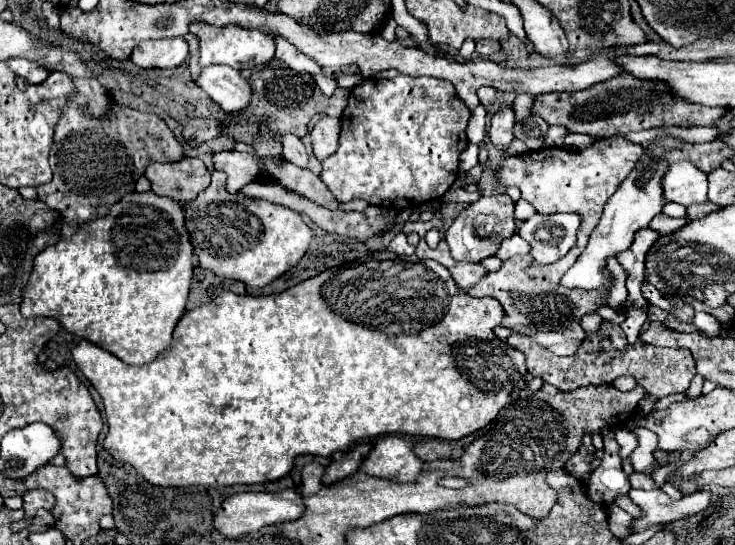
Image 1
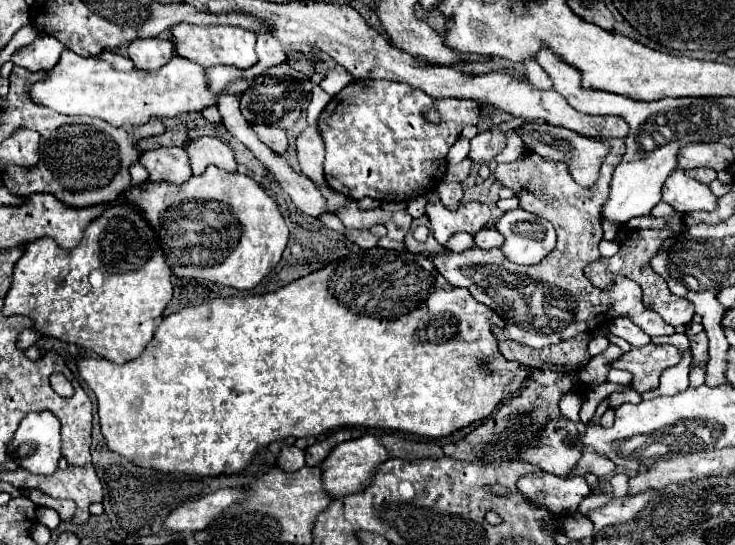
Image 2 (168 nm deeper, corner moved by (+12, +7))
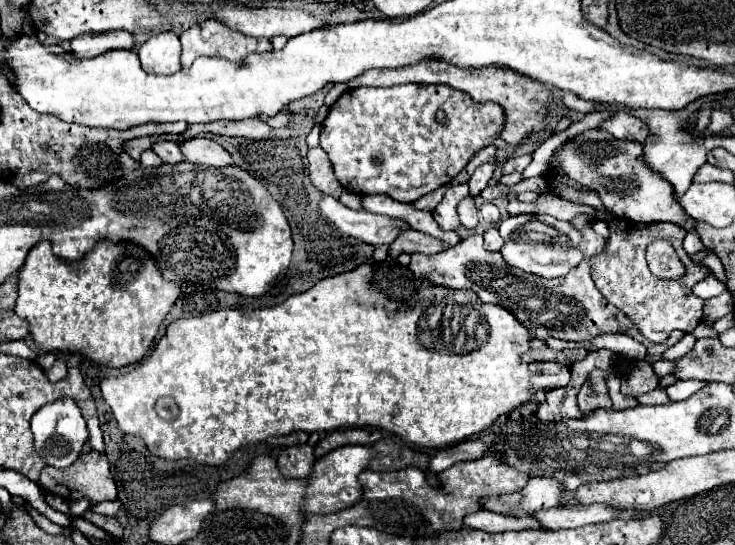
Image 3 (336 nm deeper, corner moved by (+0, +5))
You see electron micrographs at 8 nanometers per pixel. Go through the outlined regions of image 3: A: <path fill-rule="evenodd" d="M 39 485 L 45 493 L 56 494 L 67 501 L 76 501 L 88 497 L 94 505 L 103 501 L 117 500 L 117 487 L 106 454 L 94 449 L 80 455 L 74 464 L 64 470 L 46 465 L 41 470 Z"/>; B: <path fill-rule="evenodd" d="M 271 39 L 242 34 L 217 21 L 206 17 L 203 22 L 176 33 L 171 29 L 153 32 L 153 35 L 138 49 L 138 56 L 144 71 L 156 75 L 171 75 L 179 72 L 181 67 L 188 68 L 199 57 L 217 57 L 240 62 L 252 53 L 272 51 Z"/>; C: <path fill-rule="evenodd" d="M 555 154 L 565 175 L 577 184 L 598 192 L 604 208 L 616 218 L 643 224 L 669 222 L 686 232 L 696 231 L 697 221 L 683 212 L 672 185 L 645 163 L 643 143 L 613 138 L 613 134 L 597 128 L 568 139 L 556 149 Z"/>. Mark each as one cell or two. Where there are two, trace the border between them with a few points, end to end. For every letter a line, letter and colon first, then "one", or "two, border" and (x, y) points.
A: one
B: two, border (179, 33), (178, 42), (180, 45), (181, 66)
C: one

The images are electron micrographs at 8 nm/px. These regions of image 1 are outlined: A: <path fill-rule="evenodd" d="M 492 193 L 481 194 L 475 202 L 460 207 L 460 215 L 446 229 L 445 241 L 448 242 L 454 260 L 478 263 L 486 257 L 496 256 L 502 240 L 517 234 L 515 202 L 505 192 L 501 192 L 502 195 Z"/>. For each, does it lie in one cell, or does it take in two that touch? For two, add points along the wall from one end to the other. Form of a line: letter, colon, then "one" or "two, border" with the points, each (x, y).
A: one

